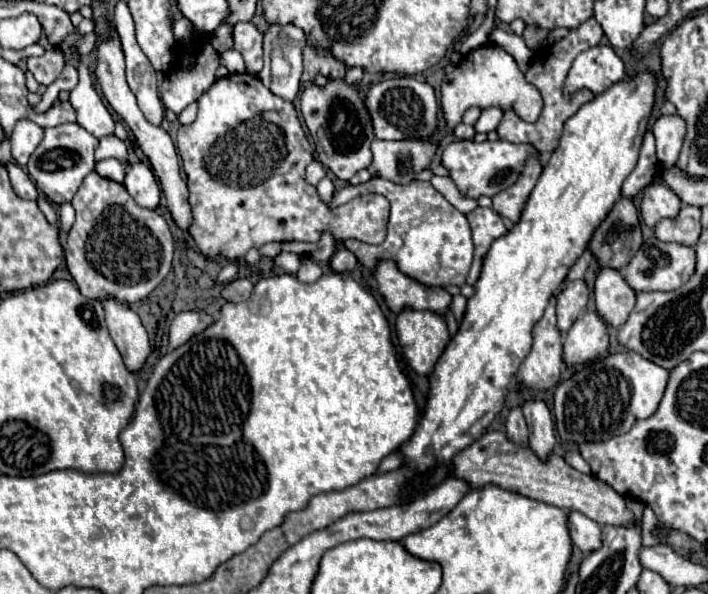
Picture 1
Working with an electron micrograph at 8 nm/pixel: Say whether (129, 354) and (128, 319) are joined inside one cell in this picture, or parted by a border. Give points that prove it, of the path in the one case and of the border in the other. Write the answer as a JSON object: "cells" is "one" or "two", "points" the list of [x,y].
{"cells":"one","points":[[129,337]]}

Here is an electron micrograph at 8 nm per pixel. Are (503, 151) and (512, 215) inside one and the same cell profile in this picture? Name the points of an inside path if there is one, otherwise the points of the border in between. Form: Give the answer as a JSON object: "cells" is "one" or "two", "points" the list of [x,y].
{"cells":"two","points":[[492,198],[500,193],[500,191],[504,191],[504,189],[508,189],[508,187],[516,183],[526,163],[531,158],[541,160]]}

